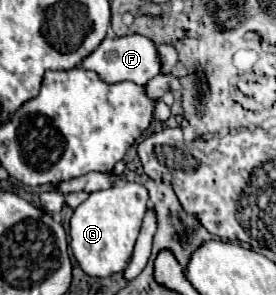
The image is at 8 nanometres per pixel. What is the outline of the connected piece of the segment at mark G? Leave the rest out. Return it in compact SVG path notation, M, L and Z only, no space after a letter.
M119 182L107 190L93 192L71 216L71 250L81 270L89 276L111 276L123 272L129 264L143 216L147 212L149 192L137 182Z

